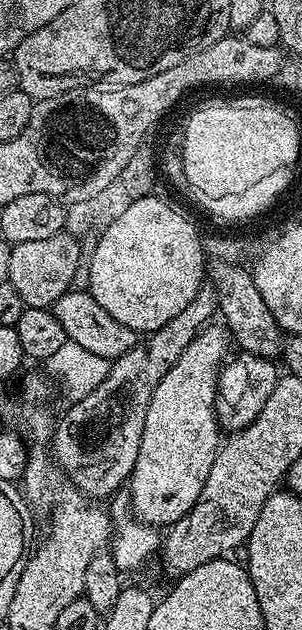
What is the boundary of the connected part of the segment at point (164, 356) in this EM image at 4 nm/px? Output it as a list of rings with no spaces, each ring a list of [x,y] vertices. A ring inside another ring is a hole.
[[[204,287],[199,294],[163,329],[140,340],[125,355],[110,362],[104,382],[80,401],[72,400],[67,414],[58,418],[49,442],[49,453],[60,473],[75,488],[92,499],[104,499],[114,489],[124,488],[137,463],[137,451],[141,447],[141,431],[145,431],[145,411],[149,411],[149,399],[157,391],[157,383],[165,379],[165,371],[181,359],[185,347],[196,333],[219,313],[219,296],[214,288]]]

